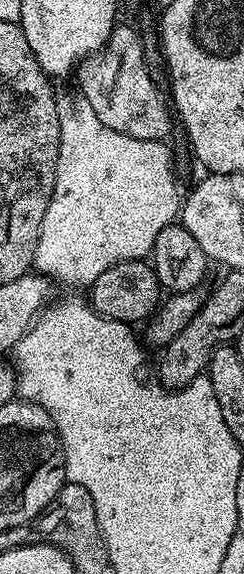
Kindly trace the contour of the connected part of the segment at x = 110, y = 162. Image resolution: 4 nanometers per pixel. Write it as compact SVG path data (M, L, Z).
M84 103L61 109L61 142L59 163L53 184L51 203L43 215L39 243L35 247L33 269L61 285L92 286L103 271L122 259L145 259L153 252L153 244L163 227L178 220L183 204L173 178L173 153L165 141L131 139L119 131L111 131L99 123L95 111Z

